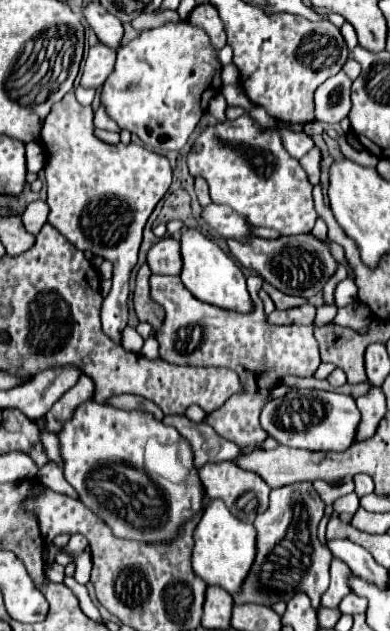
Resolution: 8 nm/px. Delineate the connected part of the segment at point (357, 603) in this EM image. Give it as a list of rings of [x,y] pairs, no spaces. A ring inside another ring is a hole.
[[[349,593],[347,597],[343,597],[343,601],[339,603],[339,609],[341,613],[349,613],[349,615],[355,615],[355,613],[365,613],[367,609],[367,601],[355,597],[353,593]]]

